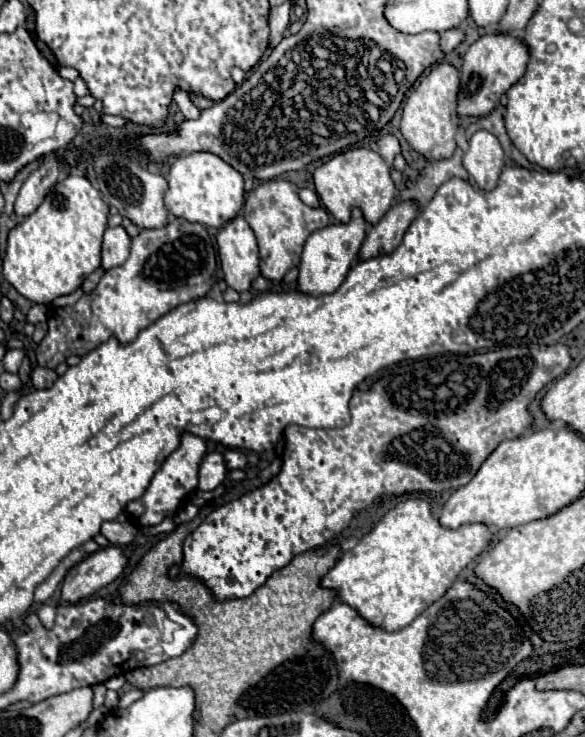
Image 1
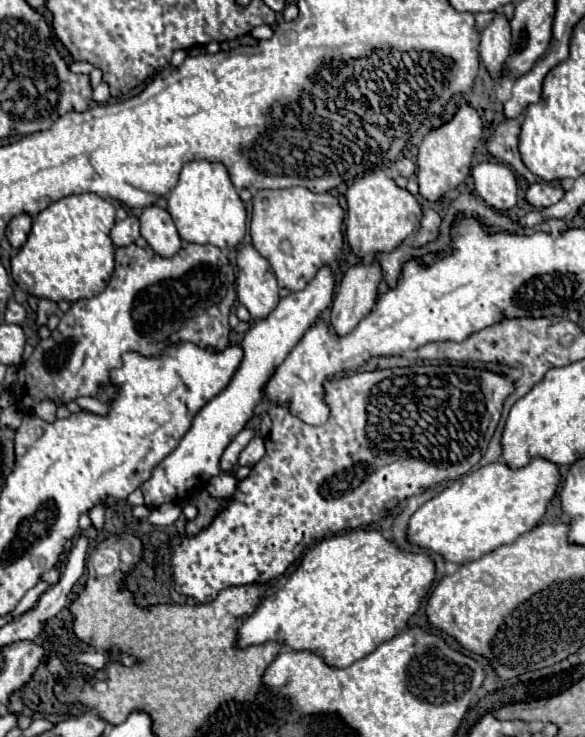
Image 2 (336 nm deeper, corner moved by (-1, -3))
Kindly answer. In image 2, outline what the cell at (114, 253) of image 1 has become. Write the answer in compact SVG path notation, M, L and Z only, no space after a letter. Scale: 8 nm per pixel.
M129 215L123 221L117 221L115 227L111 229L111 239L115 247L127 247L135 243L137 237L139 237L139 219L135 215Z

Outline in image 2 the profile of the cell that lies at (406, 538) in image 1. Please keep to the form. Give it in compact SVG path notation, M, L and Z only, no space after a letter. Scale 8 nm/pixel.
M355 529L355 531L339 533L339 535L333 535L333 537L329 537L329 539L319 541L317 545L313 545L313 547L305 553L301 565L295 569L295 573L291 575L291 579L289 579L281 589L277 589L275 593L267 595L267 597L261 601L261 605L257 607L257 611L255 611L251 617L247 617L245 623L241 625L237 645L239 645L239 647L249 647L249 645L265 643L265 641L281 641L283 645L289 645L289 647L295 649L295 651L309 649L309 651L319 653L319 655L325 657L325 661L327 661L329 665L347 667L347 665L355 663L357 659L361 659L361 657L369 655L371 651L375 651L383 641L393 639L393 637L397 635L397 631L403 631L403 629L407 627L407 621L411 619L411 615L421 607L421 599L427 595L427 591L429 591L429 587L433 585L433 581L435 581L435 561L433 561L429 555L403 551L395 541L385 539L379 529Z

